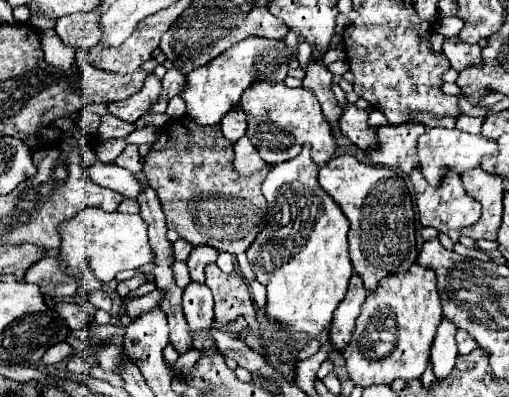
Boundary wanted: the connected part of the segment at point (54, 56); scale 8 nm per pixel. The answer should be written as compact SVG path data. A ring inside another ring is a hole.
M53 29L41 31L41 47L45 51L45 61L55 65L57 69L71 75L71 65L75 61L75 47L61 43Z

